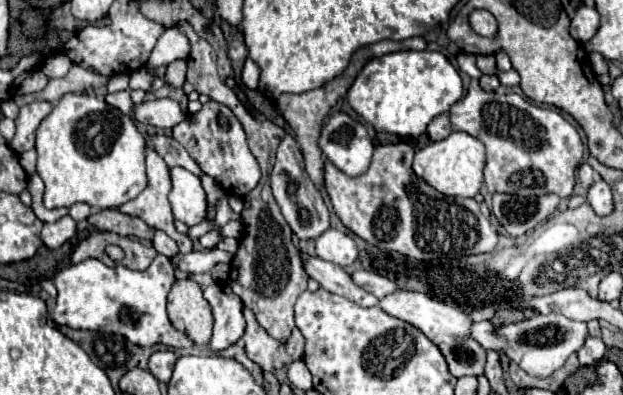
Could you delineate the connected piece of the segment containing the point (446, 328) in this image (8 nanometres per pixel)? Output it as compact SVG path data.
M400 290L398 294L390 294L386 298L380 300L380 308L384 312L388 312L390 316L394 318L400 318L412 326L416 326L420 332L424 332L424 336L428 340L432 340L446 364L448 364L448 370L452 376L456 378L462 378L462 376L482 376L484 374L484 366L486 366L486 350L476 342L472 340L470 336L470 328L472 328L472 320L466 312L462 312L458 306L450 306L450 304L444 304L440 300L434 300L426 294L420 294L420 292L410 292L410 290Z

